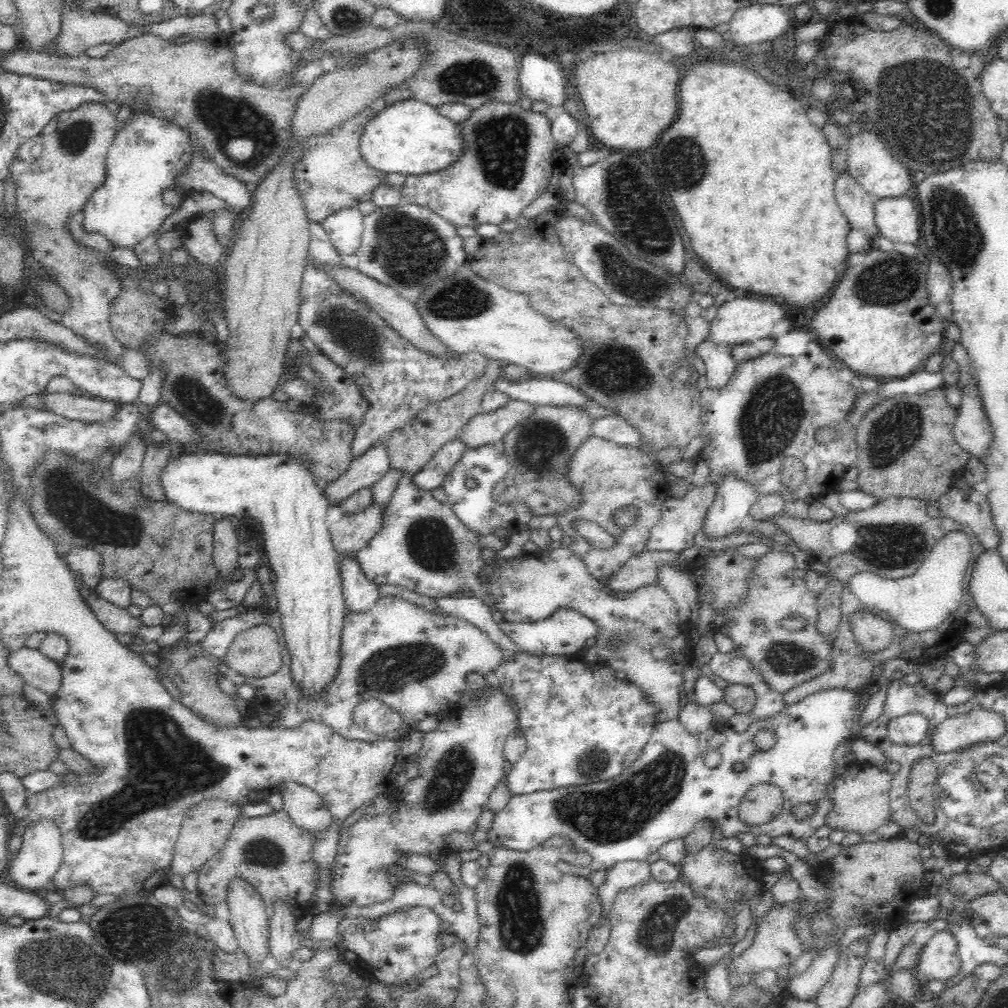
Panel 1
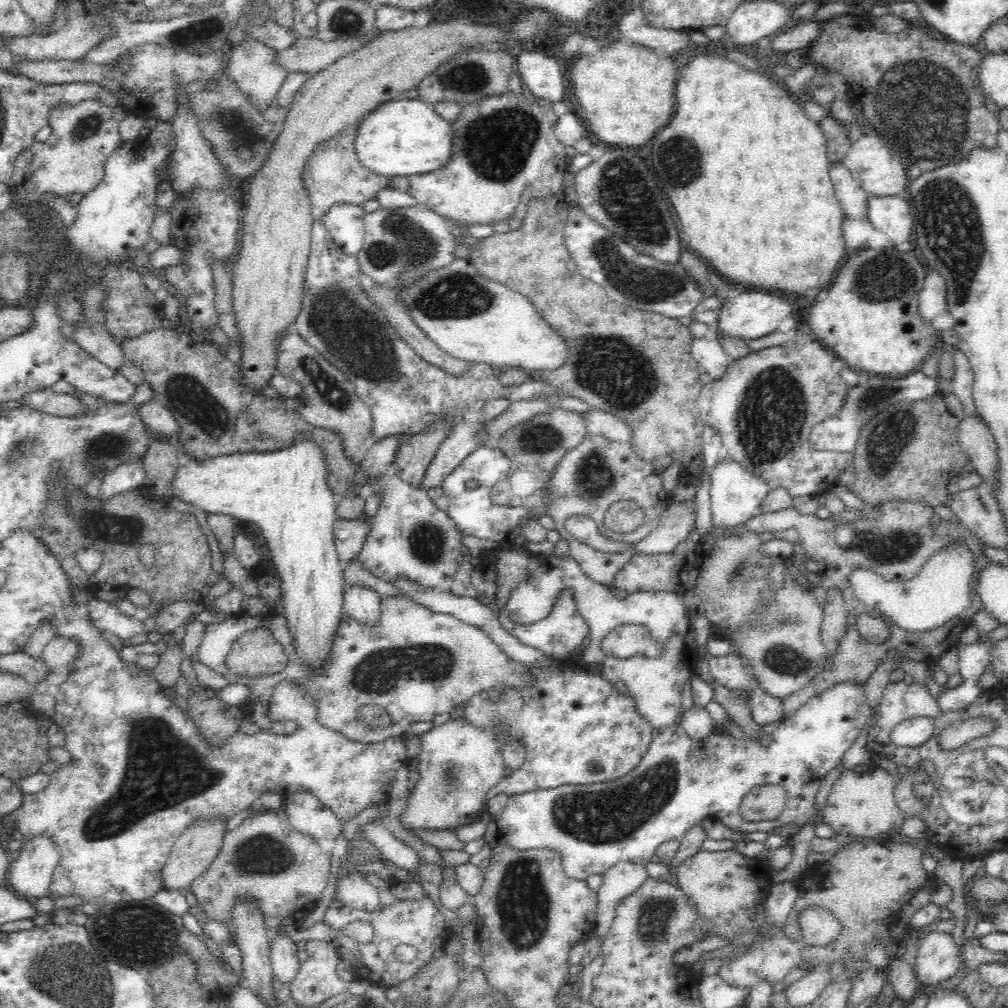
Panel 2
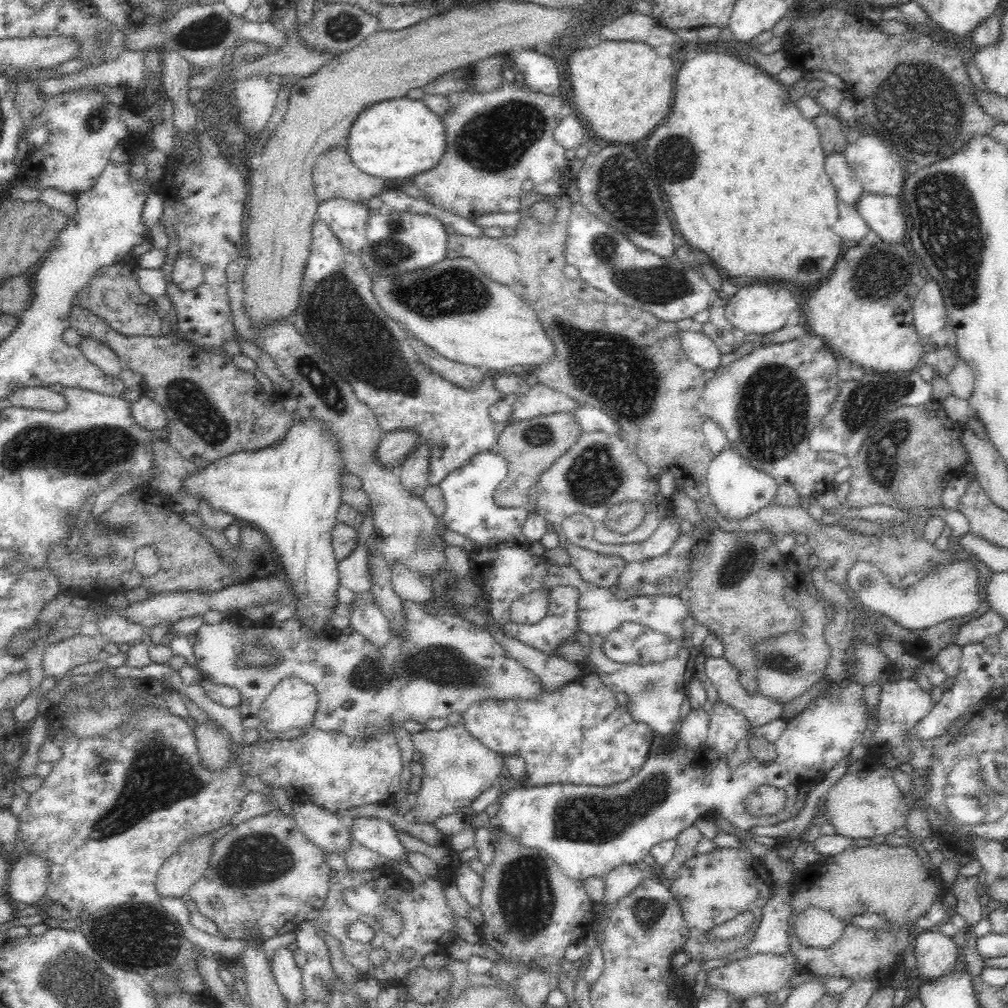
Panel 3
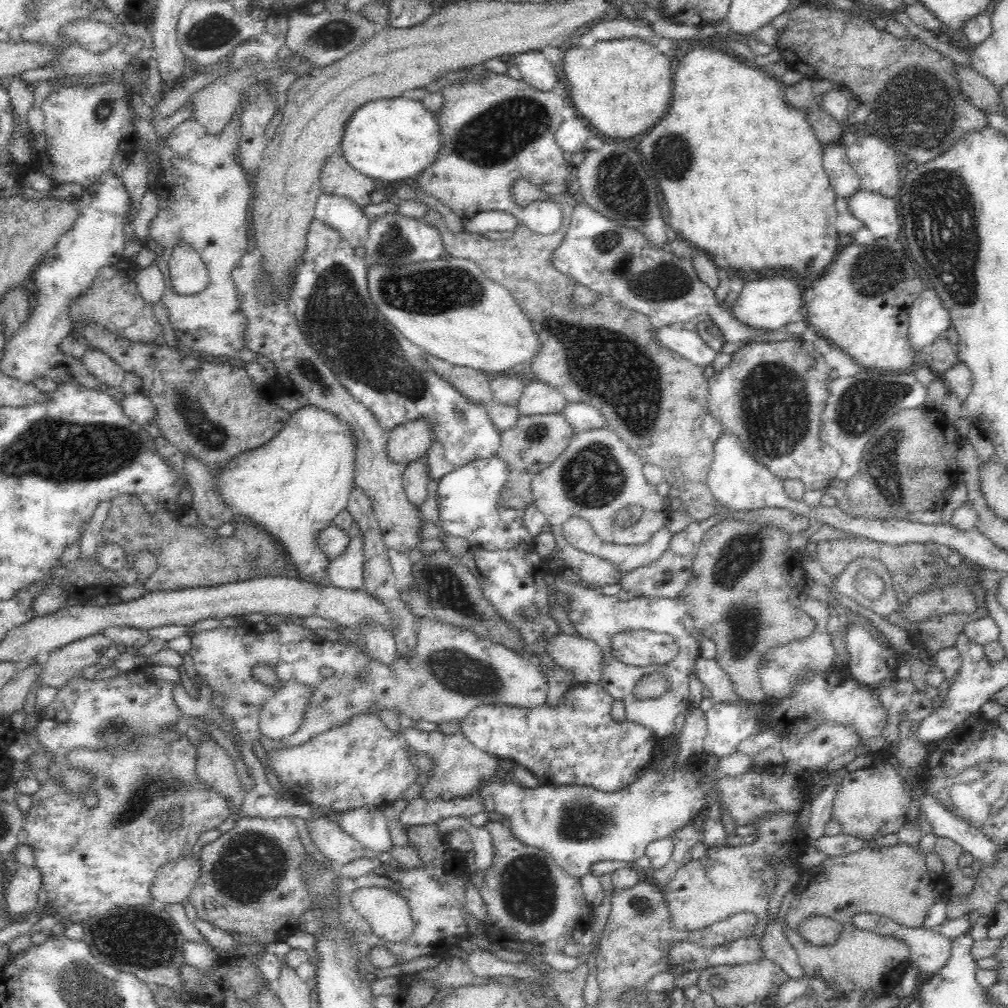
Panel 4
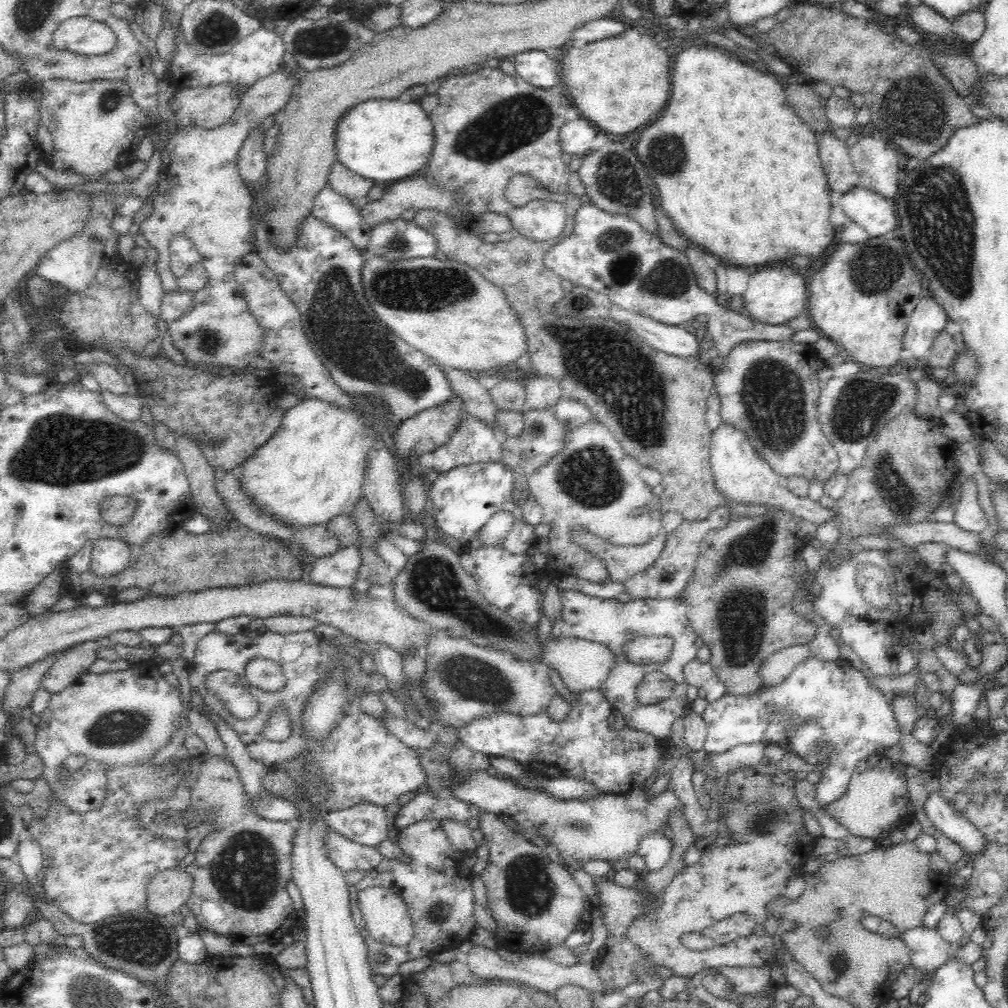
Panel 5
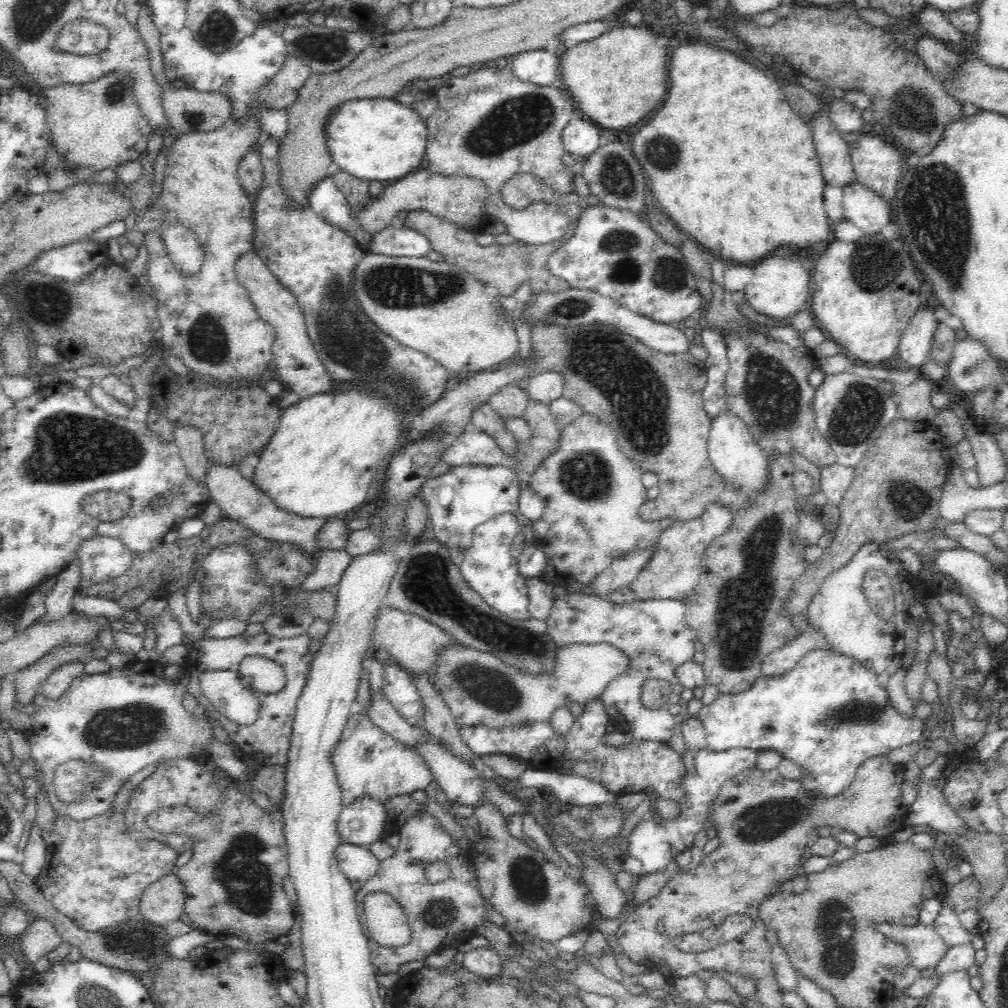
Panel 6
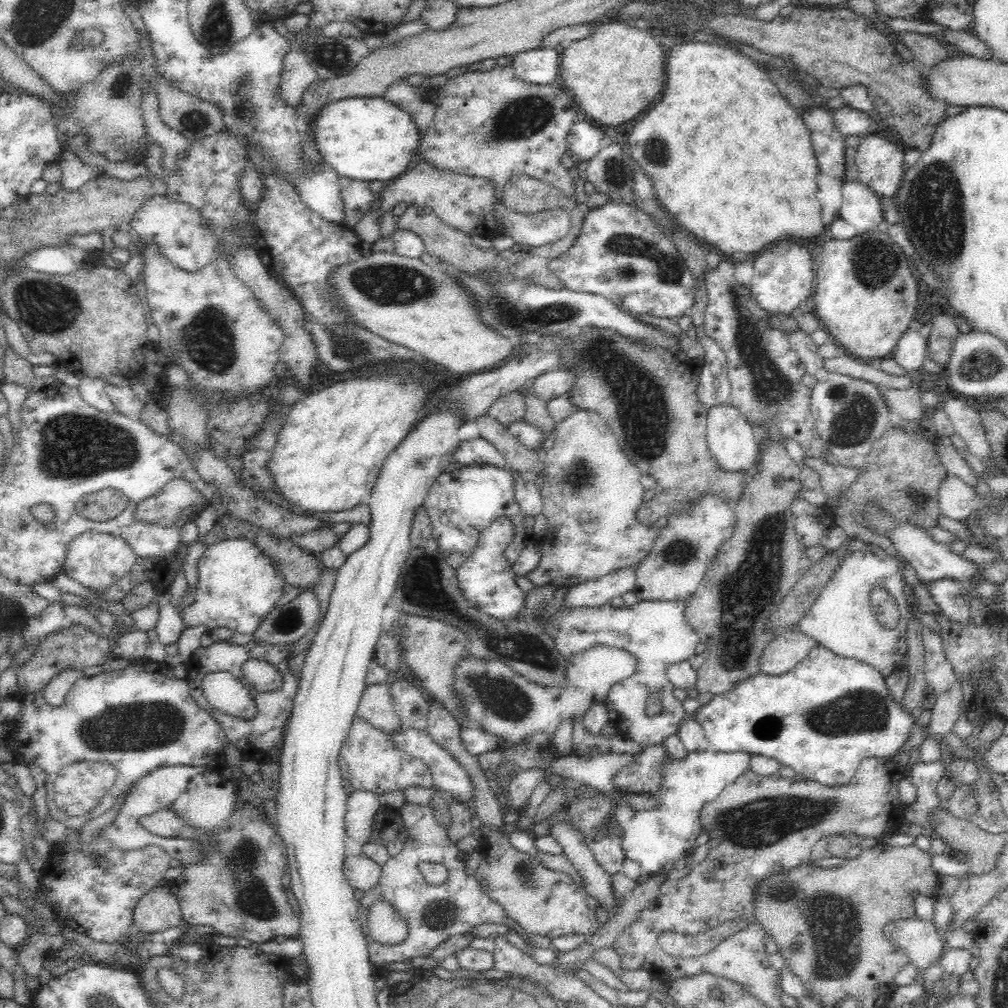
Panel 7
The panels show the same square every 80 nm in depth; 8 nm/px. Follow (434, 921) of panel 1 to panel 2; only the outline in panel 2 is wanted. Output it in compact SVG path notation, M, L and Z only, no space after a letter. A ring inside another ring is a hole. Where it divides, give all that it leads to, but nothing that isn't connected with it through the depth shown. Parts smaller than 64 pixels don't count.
M368 873L364 876L366 881L377 889L379 893L380 908L374 912L355 912L352 908L342 905L342 902L334 898L326 908L324 922L329 928L336 932L335 945L354 970L357 979L374 982L383 986L397 986L401 981L415 976L427 963L431 962L432 954L436 949L446 949L453 939L447 918L436 908L434 900L427 894L422 899L398 900L392 891L392 879L380 878L376 873ZM354 920L362 920L371 923L374 928L374 940L368 945L357 944L348 936L340 933L344 926ZM400 945L414 946L418 950L418 956L412 962L400 962L396 958L394 949Z

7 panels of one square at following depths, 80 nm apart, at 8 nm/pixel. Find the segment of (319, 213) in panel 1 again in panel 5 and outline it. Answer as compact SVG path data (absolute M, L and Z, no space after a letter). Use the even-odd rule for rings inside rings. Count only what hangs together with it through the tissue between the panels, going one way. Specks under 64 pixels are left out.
M334 161L327 176L327 183L338 194L350 199L350 202L360 210L369 203L368 190L376 182L360 175L354 174L344 167L340 161Z

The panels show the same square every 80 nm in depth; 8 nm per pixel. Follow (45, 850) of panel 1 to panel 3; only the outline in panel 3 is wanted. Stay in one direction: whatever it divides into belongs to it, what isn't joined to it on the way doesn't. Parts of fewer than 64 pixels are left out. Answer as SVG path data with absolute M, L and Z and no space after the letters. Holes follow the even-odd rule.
M28 853L11 862L8 871L6 897L14 908L35 906L38 900L45 898L48 882L46 859Z

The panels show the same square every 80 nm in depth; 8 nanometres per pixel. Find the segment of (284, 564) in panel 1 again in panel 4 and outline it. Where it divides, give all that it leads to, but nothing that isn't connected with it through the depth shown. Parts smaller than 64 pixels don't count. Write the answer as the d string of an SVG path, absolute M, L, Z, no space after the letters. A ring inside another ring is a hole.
M304 404L290 413L287 424L266 445L240 456L236 456L220 475L214 473L218 482L218 493L224 503L230 506L235 517L240 520L257 522L274 539L281 542L294 565L300 579L312 576L318 584L328 584L326 568L329 558L318 546L318 532L333 524L333 518L344 509L347 510L352 490L356 488L356 450L358 441L348 423L338 416L311 404Z

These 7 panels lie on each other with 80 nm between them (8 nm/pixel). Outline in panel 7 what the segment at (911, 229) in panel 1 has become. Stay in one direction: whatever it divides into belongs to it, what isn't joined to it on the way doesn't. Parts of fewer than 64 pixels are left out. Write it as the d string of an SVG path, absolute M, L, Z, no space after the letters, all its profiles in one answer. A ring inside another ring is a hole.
M845 181L841 186L842 204L839 218L852 224L859 233L883 226L883 209L878 195L858 181Z

